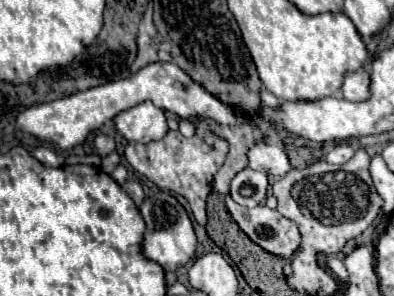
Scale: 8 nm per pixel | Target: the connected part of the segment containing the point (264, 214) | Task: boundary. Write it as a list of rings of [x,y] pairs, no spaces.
[[[226,195],[226,207],[238,227],[266,253],[290,259],[300,245],[300,233],[292,221],[284,219],[278,211],[268,205],[258,205],[254,209],[236,205],[230,195]]]

